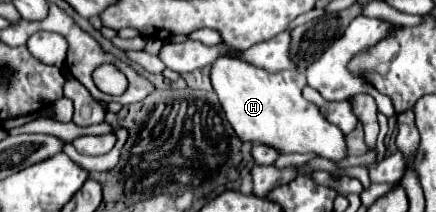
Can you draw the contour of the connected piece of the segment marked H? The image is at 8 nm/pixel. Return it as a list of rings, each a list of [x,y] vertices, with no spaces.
[[[224,56],[212,64],[212,86],[218,94],[218,100],[226,112],[228,122],[236,130],[240,140],[266,144],[278,154],[316,154],[332,162],[344,160],[346,138],[338,126],[334,126],[316,104],[302,98],[302,88],[306,78],[298,70],[286,70],[280,74],[270,74],[262,68],[256,68],[240,58]]]

